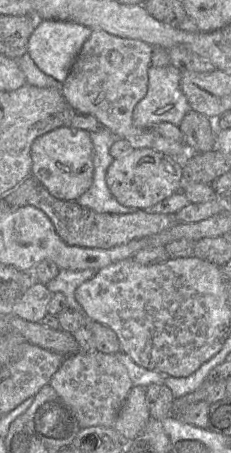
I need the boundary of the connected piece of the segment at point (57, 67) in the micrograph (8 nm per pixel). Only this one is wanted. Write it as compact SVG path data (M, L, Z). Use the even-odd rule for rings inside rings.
M43 20L36 26L29 38L27 54L43 73L63 83L92 31L87 26L71 21Z

